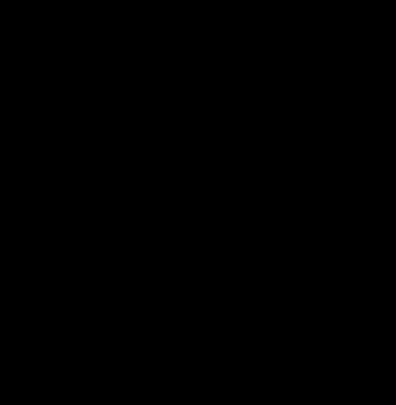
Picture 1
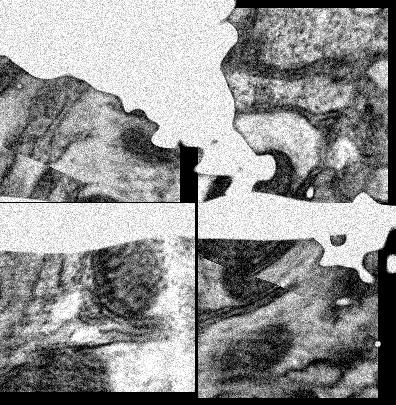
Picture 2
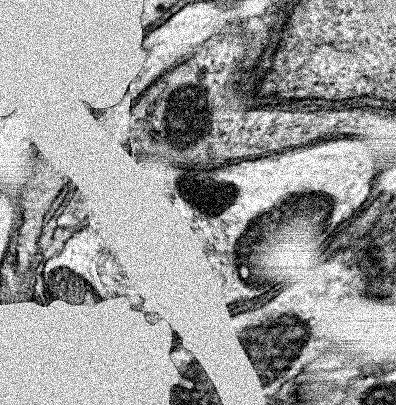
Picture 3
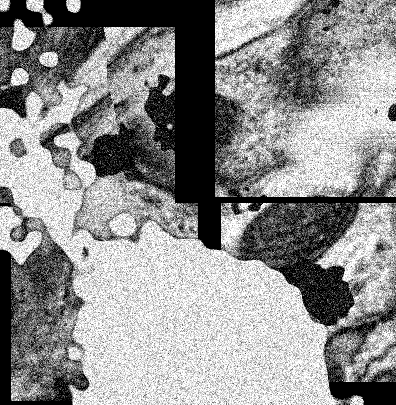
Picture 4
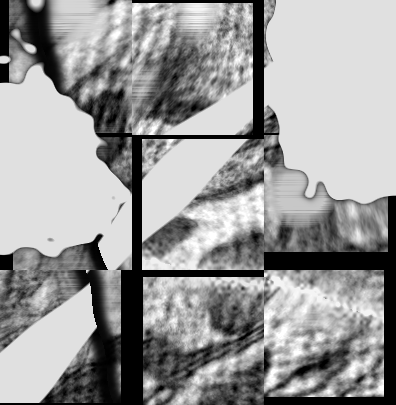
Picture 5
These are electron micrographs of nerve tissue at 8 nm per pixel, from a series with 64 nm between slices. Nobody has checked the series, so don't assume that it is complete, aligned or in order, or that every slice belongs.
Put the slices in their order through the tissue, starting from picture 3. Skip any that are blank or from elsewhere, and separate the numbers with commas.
3, 5, 2, 4

